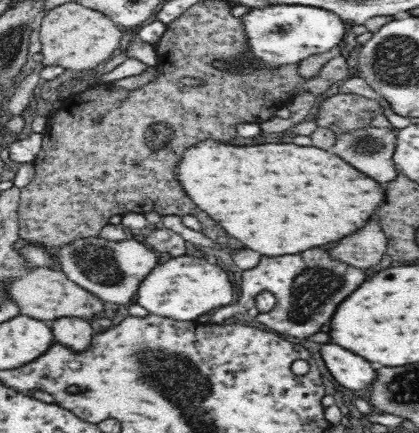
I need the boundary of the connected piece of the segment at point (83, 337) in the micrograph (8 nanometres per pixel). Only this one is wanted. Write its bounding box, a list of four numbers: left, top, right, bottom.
[51,316,93,351]

